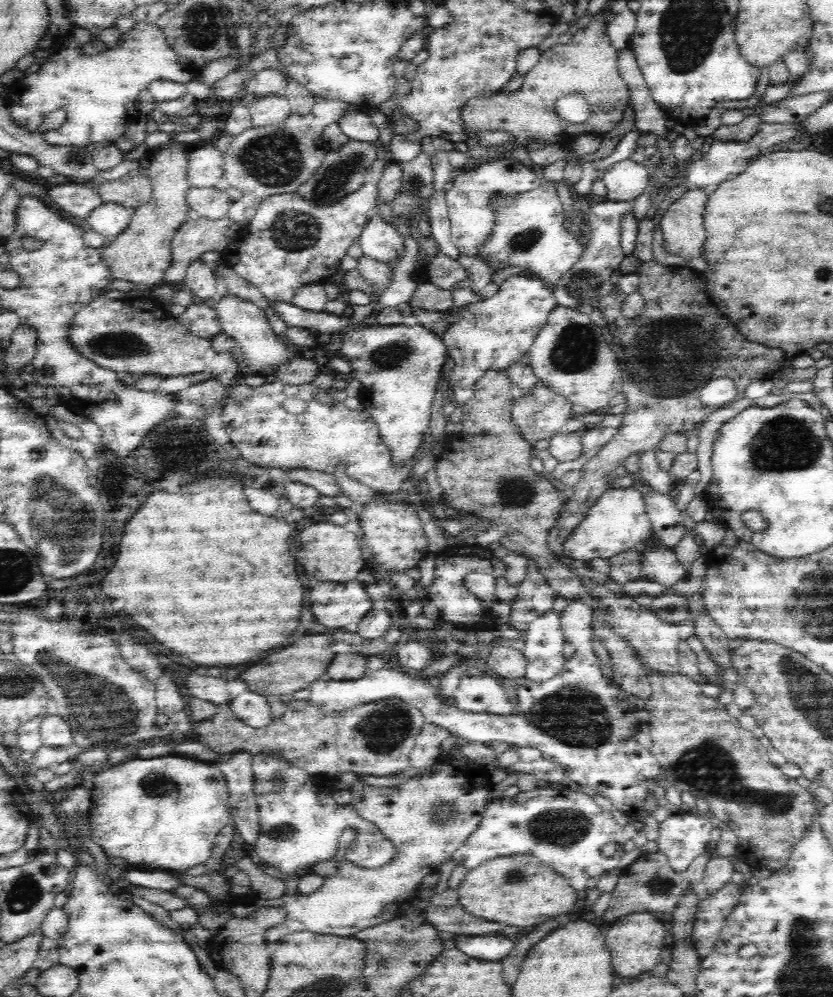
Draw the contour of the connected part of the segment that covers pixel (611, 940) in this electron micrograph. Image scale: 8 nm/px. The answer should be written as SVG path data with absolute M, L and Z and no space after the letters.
M635 912L621 916L606 932L606 944L612 952L612 968L619 981L633 980L638 974L652 970L660 964L660 953L665 947L664 937L667 935L664 922L658 921L651 913Z

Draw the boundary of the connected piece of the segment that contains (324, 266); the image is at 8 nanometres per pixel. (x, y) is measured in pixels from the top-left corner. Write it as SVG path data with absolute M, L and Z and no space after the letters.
M382 144L377 149L377 159L370 166L368 180L356 192L347 194L338 202L316 206L304 200L297 192L269 196L266 200L258 202L252 219L234 236L231 244L219 256L219 260L226 264L226 267L232 267L236 275L256 287L271 304L290 303L301 286L312 283L323 284L326 280L332 280L332 276L339 271L340 260L347 255L372 217L372 206L376 204L376 186L389 155L384 151Z

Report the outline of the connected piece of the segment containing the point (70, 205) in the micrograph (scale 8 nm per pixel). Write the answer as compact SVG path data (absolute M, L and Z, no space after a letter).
M66 183L65 185L56 185L47 189L50 202L63 210L70 216L84 219L100 205L100 195L97 189Z

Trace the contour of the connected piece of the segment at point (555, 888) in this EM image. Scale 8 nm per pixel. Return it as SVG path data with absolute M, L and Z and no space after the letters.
M498 856L469 870L457 893L465 911L490 922L510 926L534 926L566 914L576 902L576 892L562 876L541 864L535 856Z

